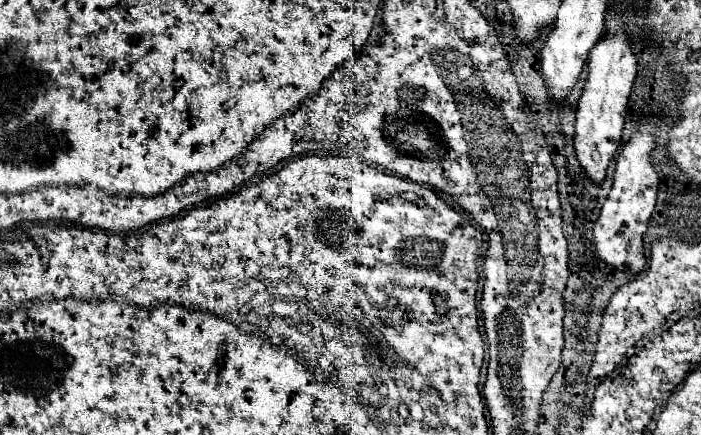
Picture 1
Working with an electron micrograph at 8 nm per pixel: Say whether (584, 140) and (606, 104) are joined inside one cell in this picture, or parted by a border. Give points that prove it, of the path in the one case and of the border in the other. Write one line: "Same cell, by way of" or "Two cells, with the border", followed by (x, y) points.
Same cell, by way of (598, 133)

